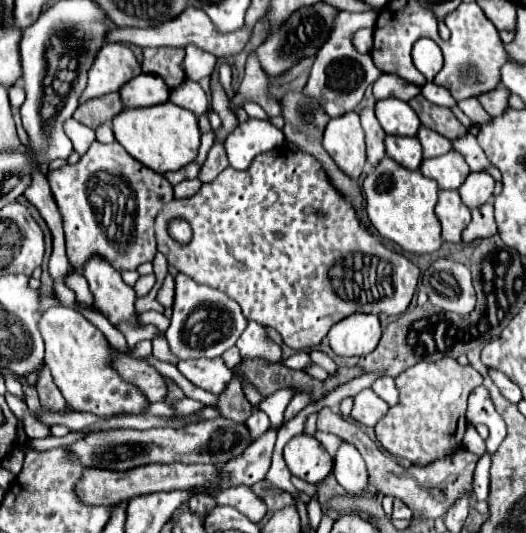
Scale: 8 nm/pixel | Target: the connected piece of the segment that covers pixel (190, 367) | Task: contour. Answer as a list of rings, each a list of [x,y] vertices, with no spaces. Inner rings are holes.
[[[202,357],[196,361],[180,361],[178,369],[194,385],[198,385],[214,395],[224,391],[224,387],[232,379],[232,371],[226,367],[222,357],[216,357],[216,359]]]

